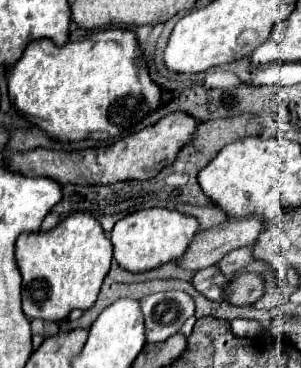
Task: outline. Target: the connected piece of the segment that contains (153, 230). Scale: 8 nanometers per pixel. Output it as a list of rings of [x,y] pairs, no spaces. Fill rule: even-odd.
[[[146,208],[146,210],[132,212],[122,220],[118,220],[112,230],[114,260],[130,272],[146,272],[158,268],[166,262],[180,258],[196,232],[198,232],[198,220],[178,210]]]

